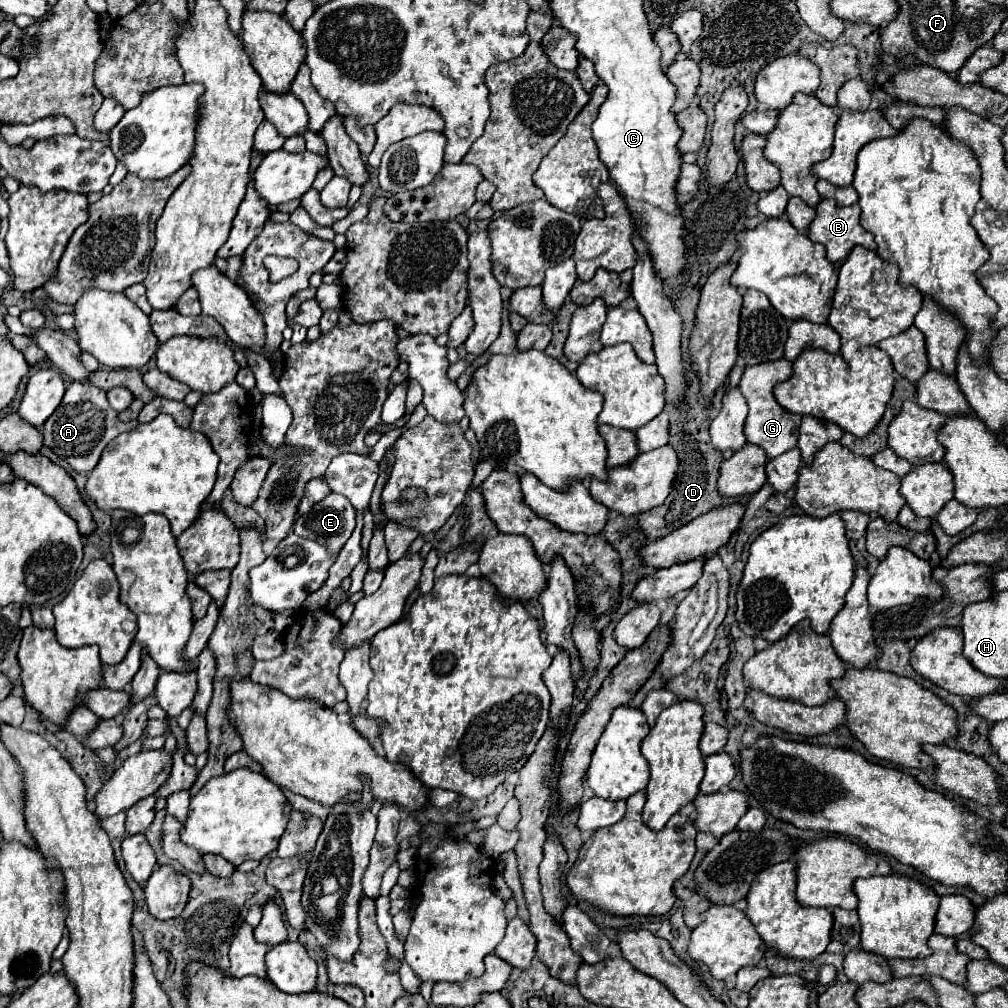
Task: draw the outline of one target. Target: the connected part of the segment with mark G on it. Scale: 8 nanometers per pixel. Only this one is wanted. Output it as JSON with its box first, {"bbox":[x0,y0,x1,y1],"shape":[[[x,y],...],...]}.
{"bbox":[739,359,801,459],"shape":[[[777,359],[777,361],[747,367],[739,381],[739,391],[743,393],[743,397],[747,399],[747,405],[749,405],[749,413],[747,413],[747,421],[745,421],[745,437],[749,443],[765,449],[765,453],[771,459],[797,445],[801,417],[793,415],[793,413],[785,411],[781,405],[777,405],[773,391],[771,391],[779,381],[785,381],[789,375],[791,375],[791,361]]]}

